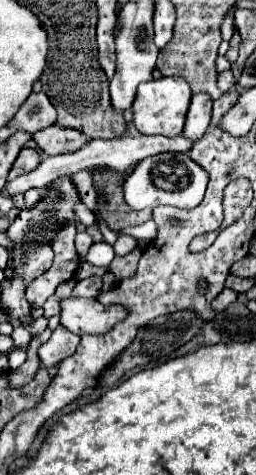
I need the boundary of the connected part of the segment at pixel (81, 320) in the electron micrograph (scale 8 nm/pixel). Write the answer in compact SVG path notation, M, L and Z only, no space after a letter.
M68 297L62 301L60 323L78 335L104 335L126 317L128 309L124 305L102 305L98 299Z

